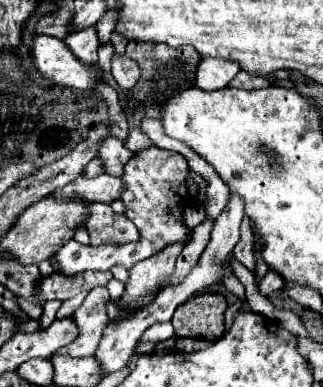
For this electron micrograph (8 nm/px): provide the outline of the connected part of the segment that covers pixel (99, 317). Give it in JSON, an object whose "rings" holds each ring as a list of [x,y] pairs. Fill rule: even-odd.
{"rings":[[[95,287],[87,295],[83,305],[73,315],[79,329],[79,337],[67,347],[61,347],[61,351],[55,351],[53,355],[71,355],[71,357],[95,355],[105,323],[109,323],[109,319],[105,319],[105,299],[107,297],[109,293],[105,287]]]}

